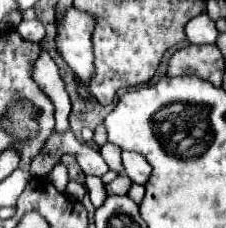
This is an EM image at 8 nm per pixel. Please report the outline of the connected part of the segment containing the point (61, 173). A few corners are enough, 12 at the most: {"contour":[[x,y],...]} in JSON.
{"contour":[[63,164],[51,170],[51,182],[59,192],[65,192],[69,178]]}

